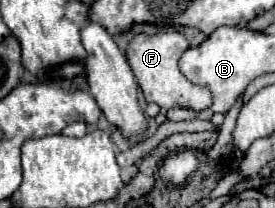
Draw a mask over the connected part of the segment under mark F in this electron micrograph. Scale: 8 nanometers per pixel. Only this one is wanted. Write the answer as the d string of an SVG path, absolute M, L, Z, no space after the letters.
M167 30L159 34L137 34L129 42L125 54L129 60L129 66L143 90L143 96L147 102L155 102L161 108L173 108L173 106L189 106L189 108L207 108L211 104L211 96L207 88L191 84L179 70L177 62L181 54L191 46L191 40L179 32L179 30Z

